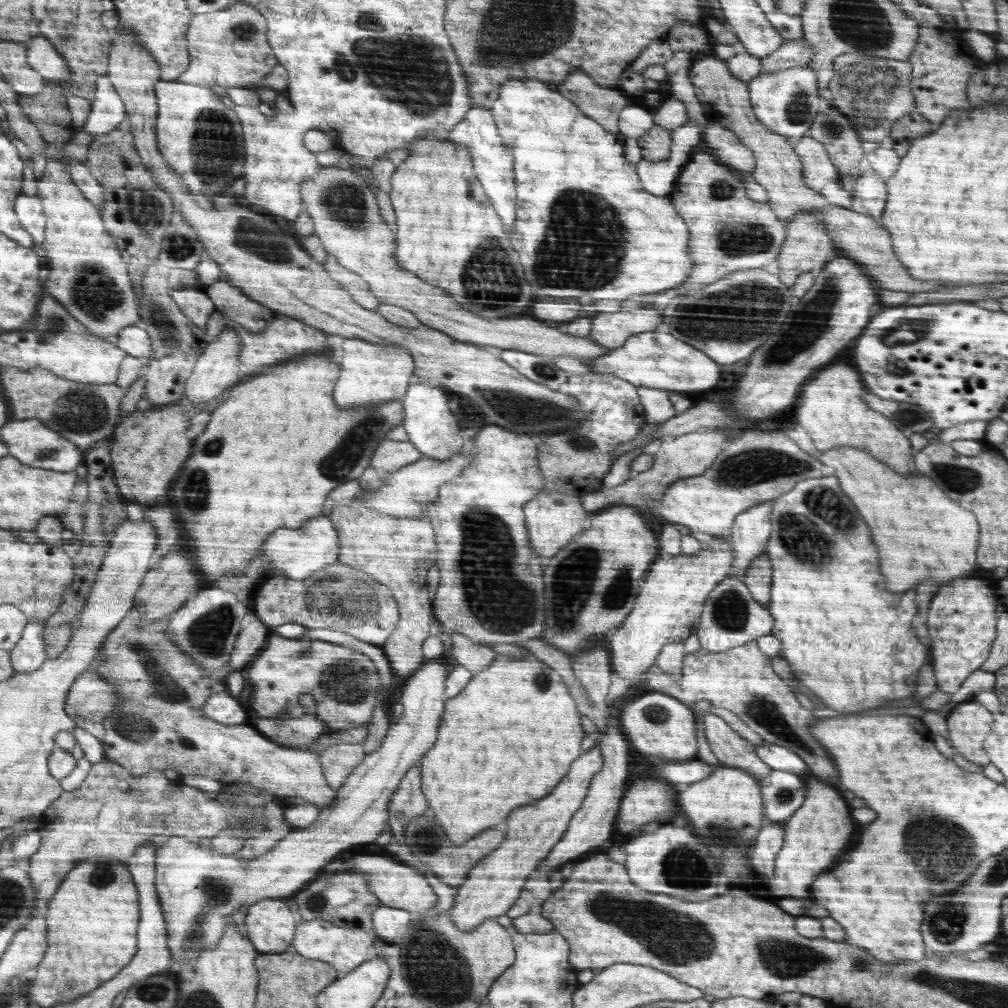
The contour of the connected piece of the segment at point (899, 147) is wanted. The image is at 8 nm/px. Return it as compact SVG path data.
M914 110L893 124L892 134L888 136L887 143L902 158L908 152L912 141L926 136L928 132L931 132L931 124Z

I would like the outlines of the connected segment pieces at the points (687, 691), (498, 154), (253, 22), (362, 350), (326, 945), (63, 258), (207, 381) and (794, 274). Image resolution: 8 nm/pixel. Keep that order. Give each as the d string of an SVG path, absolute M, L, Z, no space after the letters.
M756 642L730 648L726 652L708 652L699 648L685 654L682 666L682 678L674 681L672 676L654 664L645 675L644 689L666 693L684 704L692 705L700 700L708 700L719 710L726 708L734 712L738 720L742 720L750 730L760 734L765 742L784 746L800 756L813 776L828 784L840 784L837 764L810 728L810 724L817 723L818 718L802 707L792 688L788 688L784 680L774 674L772 657L763 653Z
M472 108L470 116L466 116L466 120L462 120L462 124L458 124L458 128L454 128L454 132L446 134L446 140L466 148L470 152L470 156L474 156L474 172L478 172L478 180L482 180L482 184L486 184L486 196L490 196L490 202L494 204L494 208L498 208L498 216L502 216L502 220L506 220L506 228L510 228L510 224L514 224L512 158L504 156L504 148L500 144L500 138L498 138L498 132L494 126L496 124L492 120L490 110Z
M238 1L234 6L213 13L194 15L194 22L190 23L190 52L194 54L193 62L186 74L180 80L188 84L218 84L229 87L245 87L258 82L270 74L270 70L278 64L273 46L268 40L269 26L265 15L253 7Z
M346 339L342 342L342 380L338 380L338 404L342 410L378 406L398 400L408 391L408 380L412 376L414 358L405 349L374 345L359 339Z
M329 920L302 921L297 926L297 936L294 936L292 946L300 956L330 963L339 977L348 975L376 956L375 938L370 937L367 931L363 928L332 924Z
M49 157L43 177L37 182L38 196L49 216L46 242L42 246L50 256L50 282L46 282L50 293L62 300L94 336L118 344L126 328L141 322L134 282L122 250L106 226L101 210L73 180L64 159Z
M227 328L221 338L213 341L206 352L202 354L202 358L198 359L196 369L190 375L185 387L186 396L184 399L188 400L188 402L194 402L196 406L212 402L214 398L222 396L230 386L237 386L240 383L239 370L241 359L239 352L241 351L241 338L238 337L238 334L233 329Z
M806 212L806 214L794 216L787 226L784 246L781 247L781 254L778 258L778 266L782 272L779 279L782 280L782 284L790 288L794 286L800 273L812 271L818 273L837 254L838 251L829 240L829 229L826 228L826 224L822 224L822 220L818 220L816 214Z

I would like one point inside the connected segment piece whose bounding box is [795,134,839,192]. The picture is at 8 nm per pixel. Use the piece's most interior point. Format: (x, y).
(818, 168)

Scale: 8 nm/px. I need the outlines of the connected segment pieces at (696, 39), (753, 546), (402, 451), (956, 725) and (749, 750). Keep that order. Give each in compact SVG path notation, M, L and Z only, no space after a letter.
M684 20L674 24L672 30L666 35L666 40L674 53L690 51L695 54L702 52L705 48L712 48L704 25L700 26L698 23L684 24Z
M774 500L748 508L737 516L736 523L728 532L728 540L735 553L734 577L743 578L744 572L752 564L752 558L766 552L771 536L772 507Z
M388 438L382 439L377 450L374 450L370 467L388 472L396 472L402 465L408 465L424 459L412 442L393 441Z
M976 700L956 705L947 718L948 734L954 749L966 760L981 767L989 763L983 744L996 717Z
M712 713L702 716L710 750L722 765L751 773L759 782L772 770L756 755L756 745L742 738L721 717Z

